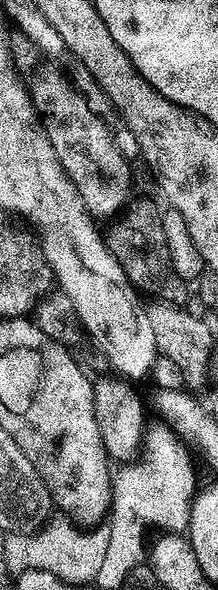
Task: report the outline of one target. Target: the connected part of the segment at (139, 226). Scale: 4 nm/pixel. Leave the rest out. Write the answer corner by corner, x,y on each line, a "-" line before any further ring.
138,196
130,199
127,206
125,206
124,210
122,211
121,217
114,219
110,223
110,225
108,225
112,226
109,227
105,232
105,235
103,235
103,241
105,242
109,250
113,252
114,258
118,261
119,264
121,264
122,270
125,271
127,276
129,276
130,282
133,283
138,289
145,290
145,288
148,288
149,291
157,293
155,295
157,295
160,299
163,299
166,302
171,302
175,305
184,305
186,303
186,298
189,298
189,286
183,278
177,276
177,272
175,269
173,269
172,262
169,260
168,245
165,241
165,230
162,211
162,207
158,207
156,202
153,200
149,200
147,198
138,198

